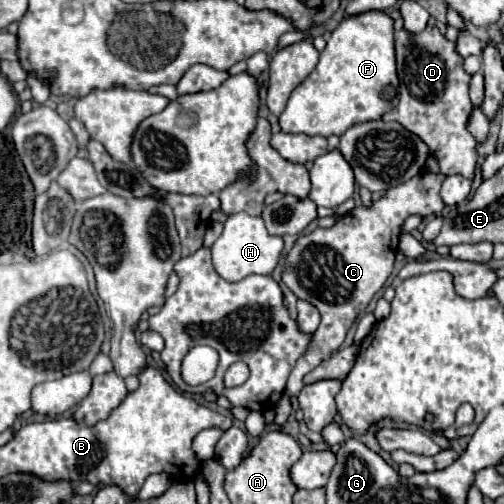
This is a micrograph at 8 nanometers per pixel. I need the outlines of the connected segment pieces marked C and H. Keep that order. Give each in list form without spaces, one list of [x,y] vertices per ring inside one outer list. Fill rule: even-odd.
[[[420,172],[406,182],[388,188],[382,198],[372,202],[370,208],[354,208],[332,228],[316,228],[296,240],[294,248],[286,256],[282,282],[296,294],[296,298],[308,300],[320,310],[321,322],[314,332],[308,352],[296,362],[288,378],[286,394],[300,394],[304,386],[302,378],[342,346],[352,322],[366,310],[374,294],[384,286],[394,268],[394,254],[398,250],[398,236],[404,220],[410,214],[430,216],[444,210],[444,202],[438,194],[442,180],[444,174]]]
[[[238,212],[224,222],[224,232],[212,246],[212,260],[216,272],[228,280],[238,282],[250,274],[272,274],[278,266],[284,250],[284,240],[280,236],[272,236],[266,232],[264,220],[248,216],[246,212]]]

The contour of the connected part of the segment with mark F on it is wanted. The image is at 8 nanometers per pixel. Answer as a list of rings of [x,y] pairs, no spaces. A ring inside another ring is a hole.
[[[368,10],[346,16],[330,34],[318,66],[294,88],[284,112],[280,128],[288,134],[330,134],[342,136],[350,126],[380,120],[398,100],[398,74],[394,62],[394,20],[382,10]]]

